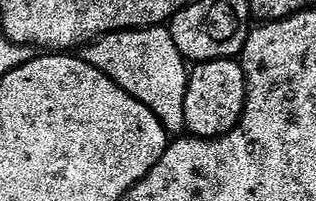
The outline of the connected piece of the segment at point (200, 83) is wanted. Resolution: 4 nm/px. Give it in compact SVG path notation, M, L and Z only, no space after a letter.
M232 58L198 62L190 69L187 96L183 104L185 129L195 138L222 138L231 133L241 123L241 114L245 110L245 73L240 61Z

